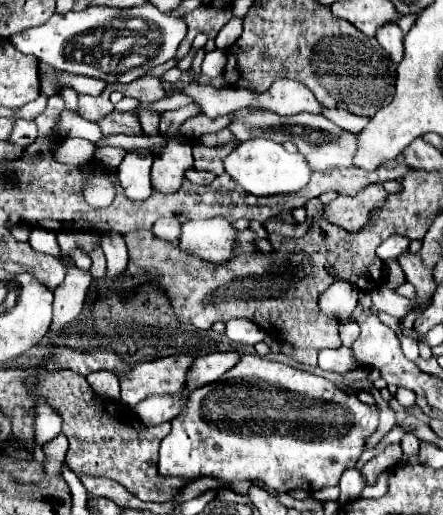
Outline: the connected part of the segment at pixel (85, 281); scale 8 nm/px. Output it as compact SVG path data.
M76 265L68 269L64 283L54 291L54 321L51 329L60 331L64 325L68 325L80 315L90 281L92 281L90 271L84 271Z

